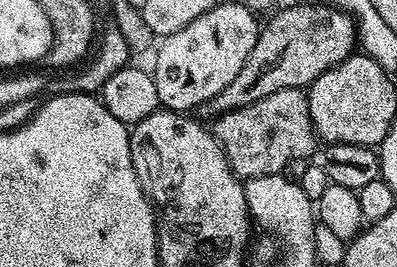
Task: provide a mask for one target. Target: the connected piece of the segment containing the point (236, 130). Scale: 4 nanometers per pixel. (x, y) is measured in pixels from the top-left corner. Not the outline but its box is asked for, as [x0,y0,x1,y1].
[210,87,318,180]

